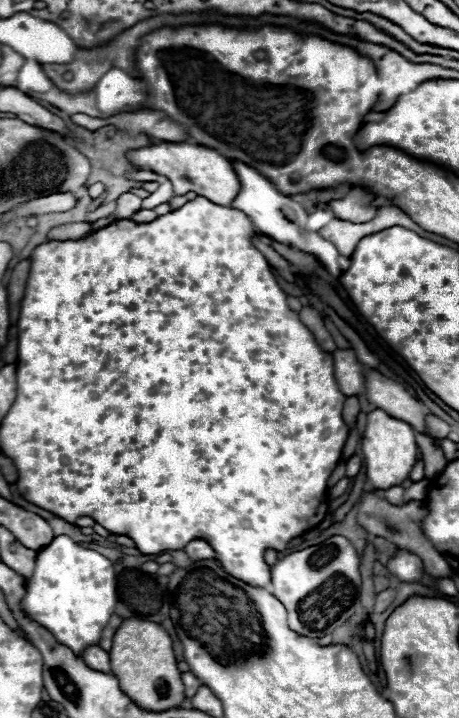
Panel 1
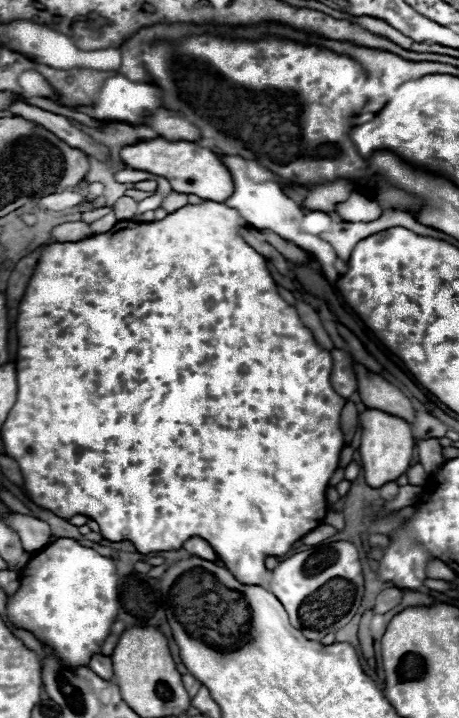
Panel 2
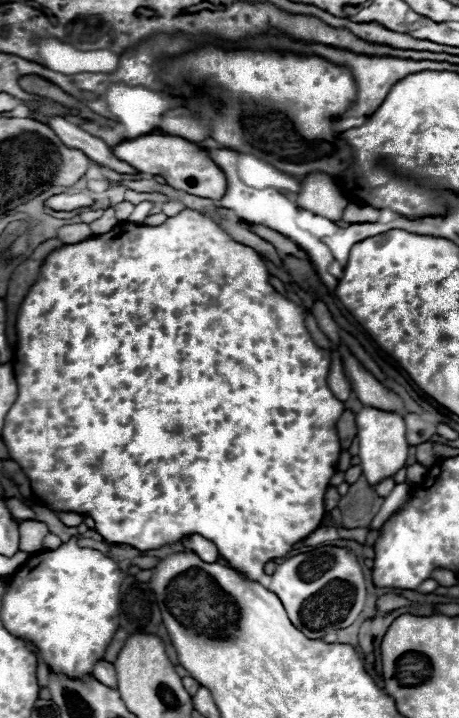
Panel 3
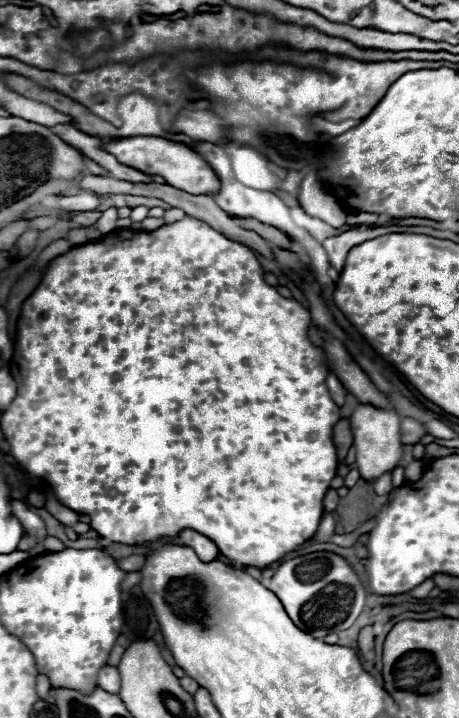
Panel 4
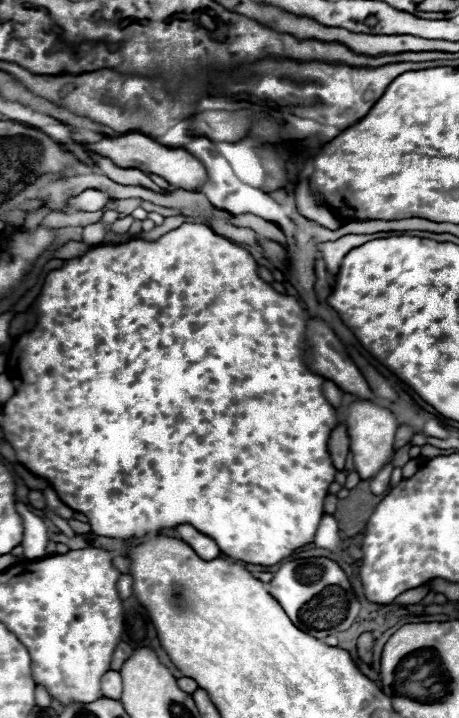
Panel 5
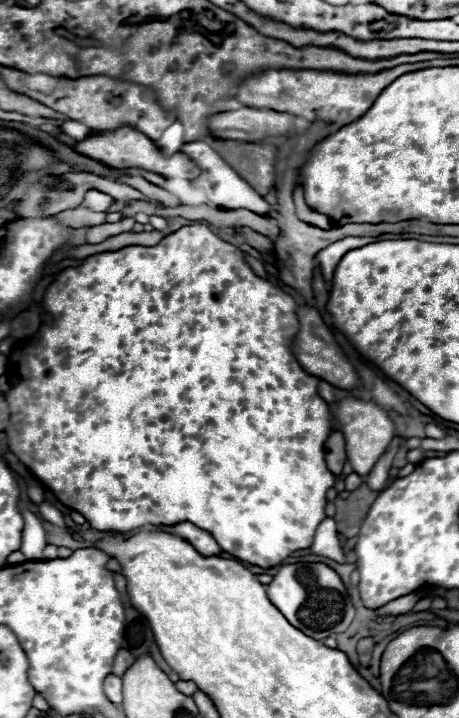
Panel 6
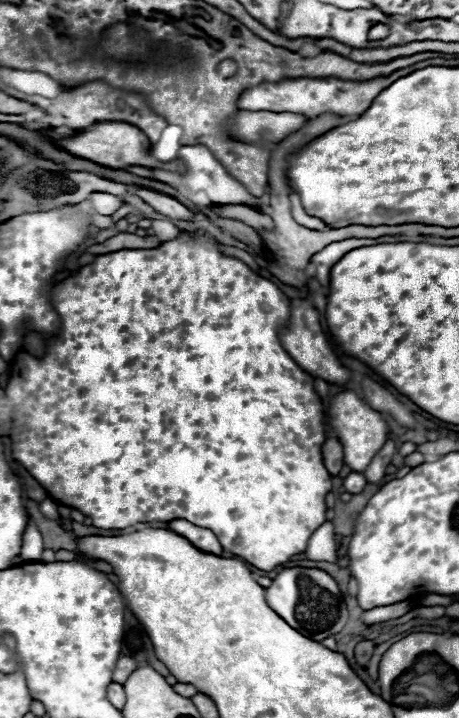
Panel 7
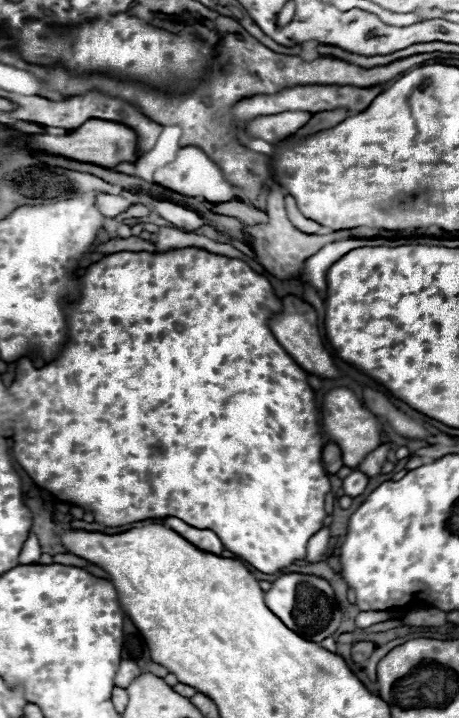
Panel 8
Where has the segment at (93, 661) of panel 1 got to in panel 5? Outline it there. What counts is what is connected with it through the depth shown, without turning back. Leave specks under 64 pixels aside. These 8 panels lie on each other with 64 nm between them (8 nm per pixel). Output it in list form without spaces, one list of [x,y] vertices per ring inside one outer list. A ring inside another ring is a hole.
[[[116,670],[104,672],[102,680],[100,680],[100,688],[102,688],[104,696],[120,698],[122,696],[122,678],[120,678],[120,672],[116,672]]]

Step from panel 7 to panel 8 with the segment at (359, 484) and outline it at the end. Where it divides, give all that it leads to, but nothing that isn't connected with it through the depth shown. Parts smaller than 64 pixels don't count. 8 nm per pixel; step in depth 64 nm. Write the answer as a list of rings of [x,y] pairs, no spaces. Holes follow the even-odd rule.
[[[354,470],[350,476],[344,478],[342,490],[344,490],[344,494],[348,494],[348,496],[354,498],[354,496],[360,496],[364,492],[366,484],[368,484],[368,478],[360,470]]]

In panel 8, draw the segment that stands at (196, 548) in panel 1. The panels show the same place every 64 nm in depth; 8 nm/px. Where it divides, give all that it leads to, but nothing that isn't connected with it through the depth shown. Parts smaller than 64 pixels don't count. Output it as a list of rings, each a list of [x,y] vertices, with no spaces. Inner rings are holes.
[[[164,518],[162,522],[164,522],[166,528],[178,532],[182,538],[186,538],[190,544],[194,544],[196,548],[200,548],[200,550],[204,550],[204,552],[212,552],[212,554],[220,556],[222,550],[224,550],[220,538],[218,538],[212,530],[194,528],[194,526],[190,526],[190,524],[182,522],[180,518]]]

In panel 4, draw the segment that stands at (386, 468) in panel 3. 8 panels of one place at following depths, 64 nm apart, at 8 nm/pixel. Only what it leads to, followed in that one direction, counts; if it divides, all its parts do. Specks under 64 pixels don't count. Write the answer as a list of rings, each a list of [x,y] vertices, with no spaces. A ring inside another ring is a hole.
[[[360,404],[352,416],[352,432],[354,432],[354,446],[356,446],[356,466],[360,476],[368,482],[380,478],[380,474],[392,472],[404,454],[404,444],[400,440],[400,416],[394,410],[382,410],[370,404]]]

